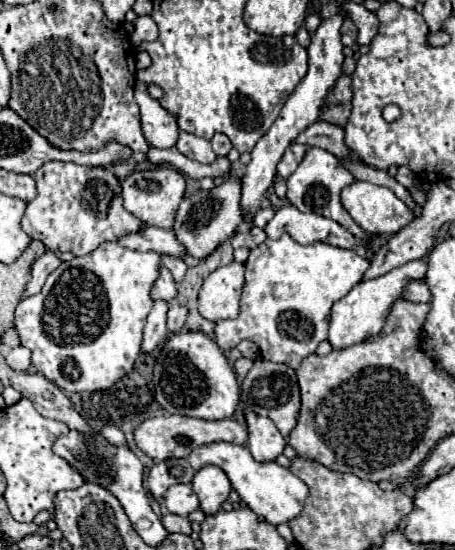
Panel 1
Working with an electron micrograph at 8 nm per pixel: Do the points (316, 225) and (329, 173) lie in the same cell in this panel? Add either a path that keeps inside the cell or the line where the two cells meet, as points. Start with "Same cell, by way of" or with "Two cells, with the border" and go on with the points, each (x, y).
Two cells, with the border (289, 203), (301, 212), (314, 212), (315, 214), (325, 216), (325, 218), (336, 220), (341, 226), (354, 233), (355, 236), (367, 237), (368, 235)

